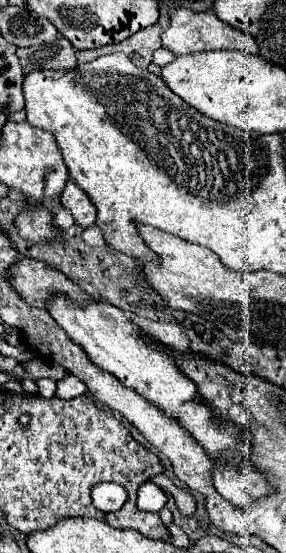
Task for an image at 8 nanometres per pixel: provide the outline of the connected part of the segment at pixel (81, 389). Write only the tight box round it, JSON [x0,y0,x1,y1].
[57,375,87,399]

